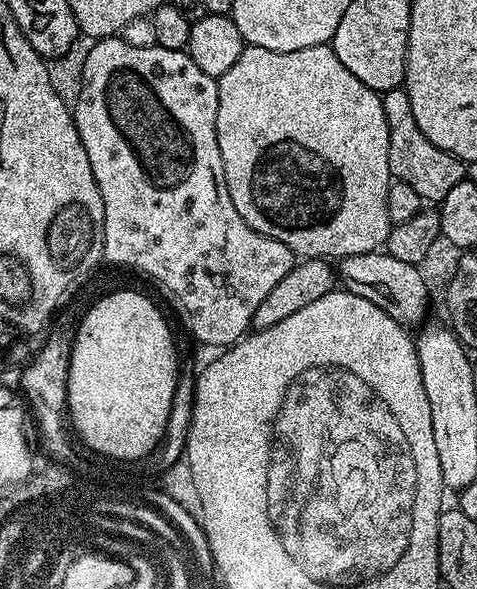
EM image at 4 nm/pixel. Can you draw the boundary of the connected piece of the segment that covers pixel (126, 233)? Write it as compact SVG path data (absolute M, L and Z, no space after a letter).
M121 36L103 37L95 40L94 45L87 51L86 57L82 61L82 83L77 89L76 100L72 105L72 116L74 126L80 135L80 139L84 143L84 151L88 151L88 163L92 163L92 175L96 179L96 187L100 187L100 199L104 199L104 235L102 236L102 255L108 262L114 265L127 265L130 269L139 269L142 273L147 273L150 277L155 277L172 296L178 300L178 305L182 308L182 313L186 316L186 325L190 328L190 333L198 341L203 341L206 345L222 345L218 347L229 347L236 341L242 340L251 332L254 316L256 315L256 307L260 307L260 302L264 300L272 291L272 287L276 287L276 283L280 283L280 279L284 279L284 275L288 275L288 271L292 271L292 267L296 263L296 255L284 243L280 243L276 239L272 239L268 235L260 235L260 231L256 231L252 227L248 227L248 223L244 223L244 219L240 215L240 211L236 211L236 207L232 207L232 195L228 195L228 183L224 179L224 163L220 159L220 143L216 139L216 107L218 106L218 82L215 78L204 75L204 71L200 71L200 67L196 67L196 63L192 63L189 53L181 49L165 49L153 43L147 45L133 45L130 41L121 41Z

